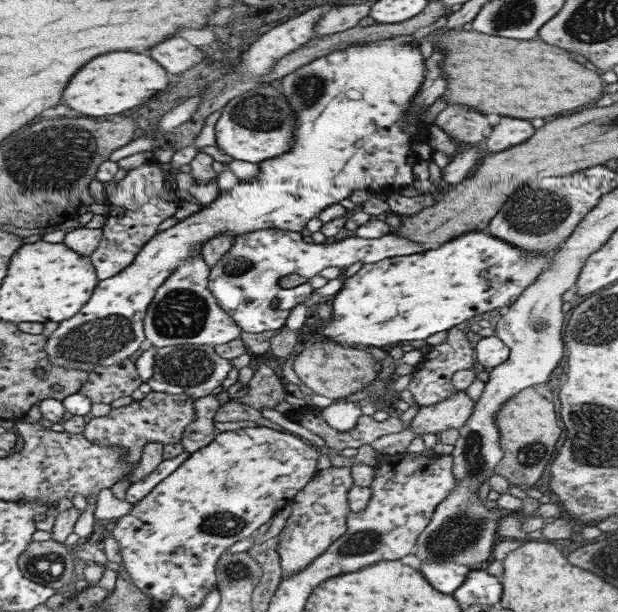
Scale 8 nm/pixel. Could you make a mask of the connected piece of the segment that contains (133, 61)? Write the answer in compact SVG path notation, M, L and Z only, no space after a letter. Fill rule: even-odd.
M106 52L92 58L76 72L76 76L68 80L62 92L62 104L84 116L120 114L132 106L142 104L148 96L154 97L169 81L166 72L148 56L134 52Z

